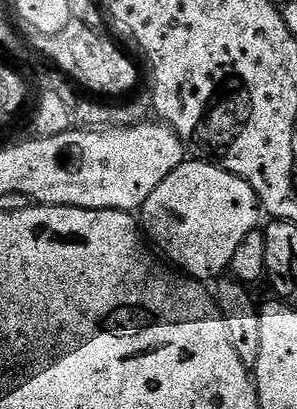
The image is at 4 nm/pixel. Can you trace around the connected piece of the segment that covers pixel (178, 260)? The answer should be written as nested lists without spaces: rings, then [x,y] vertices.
[[[195,159],[180,164],[166,179],[158,182],[154,194],[150,194],[143,208],[139,209],[138,216],[147,239],[157,249],[160,247],[185,277],[197,282],[212,282],[231,269],[234,250],[238,250],[238,245],[242,243],[242,238],[246,238],[246,234],[257,231],[259,224],[256,223],[262,217],[262,209],[254,190],[242,178],[233,172],[227,172],[215,162]]]

